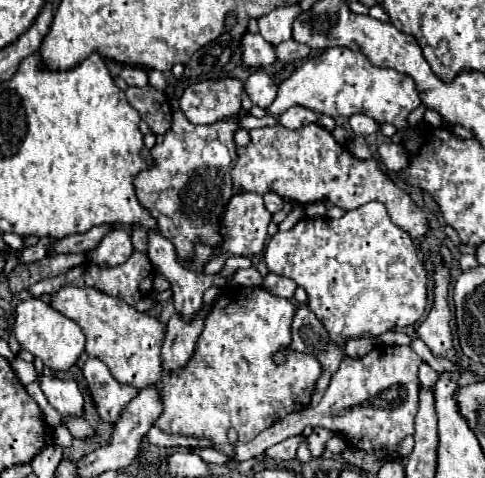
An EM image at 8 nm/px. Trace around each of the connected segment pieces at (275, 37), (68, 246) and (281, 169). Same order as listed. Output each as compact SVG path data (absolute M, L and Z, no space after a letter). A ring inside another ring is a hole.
M288 5L288 7L278 7L270 11L268 15L258 19L260 25L260 35L270 41L272 45L278 45L286 39L292 37L292 25L296 17L302 13L300 5Z
M98 225L92 227L90 231L82 233L82 235L70 235L70 237L62 237L58 241L54 241L50 245L50 253L48 255L56 255L56 253L86 253L90 249L94 249L98 245L98 241L102 241L102 237L110 231L110 225Z
M312 123L302 129L264 127L252 129L252 143L248 147L238 147L236 165L230 171L230 177L236 187L252 193L274 191L282 199L308 205L316 201L332 201L344 211L366 205L368 201L380 201L388 209L392 223L402 227L412 237L420 237L428 231L426 215L412 199L380 169L378 159L358 159L346 147L336 143L330 131Z

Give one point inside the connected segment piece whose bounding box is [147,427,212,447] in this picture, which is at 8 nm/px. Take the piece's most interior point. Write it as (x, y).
(156, 437)

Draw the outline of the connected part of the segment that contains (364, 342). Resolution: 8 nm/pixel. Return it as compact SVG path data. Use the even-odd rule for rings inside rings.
M350 339L346 343L346 355L348 357L364 357L372 349L372 339Z

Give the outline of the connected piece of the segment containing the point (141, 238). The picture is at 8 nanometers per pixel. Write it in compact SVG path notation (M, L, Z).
M134 225L134 231L132 231L132 243L134 243L134 249L140 251L140 253L146 253L148 251L148 237L146 237L146 231L138 225Z

